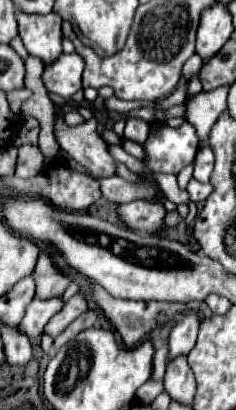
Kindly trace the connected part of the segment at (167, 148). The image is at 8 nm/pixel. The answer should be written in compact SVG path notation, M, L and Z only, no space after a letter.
M183 122L179 128L163 126L159 132L151 132L145 142L145 164L153 172L179 174L181 168L193 162L199 148L199 138L193 124Z

